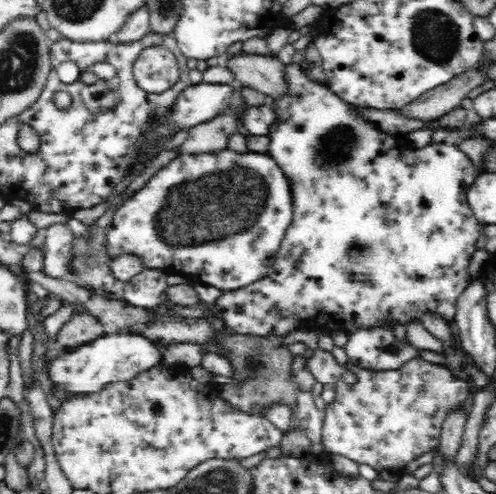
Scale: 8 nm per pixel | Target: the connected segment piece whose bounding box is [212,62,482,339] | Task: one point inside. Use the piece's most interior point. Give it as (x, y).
(381, 233)

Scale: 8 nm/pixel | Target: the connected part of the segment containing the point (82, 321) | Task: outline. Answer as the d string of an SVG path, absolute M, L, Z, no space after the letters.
M88 312L73 313L68 322L58 330L56 341L65 349L82 346L104 335L104 327L98 318Z

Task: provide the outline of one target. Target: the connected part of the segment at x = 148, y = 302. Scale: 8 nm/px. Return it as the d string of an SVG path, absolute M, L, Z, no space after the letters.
M143 268L124 285L123 300L137 307L151 309L162 303L160 296L169 287L167 274L160 269Z

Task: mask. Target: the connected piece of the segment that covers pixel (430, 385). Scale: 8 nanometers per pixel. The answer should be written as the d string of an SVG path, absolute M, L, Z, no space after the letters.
M414 358L414 360L410 360L410 362L404 362L400 368L396 368L396 370L382 370L382 371L372 371L372 370L364 370L358 367L354 367L354 365L350 365L350 363L346 363L346 370L352 372L356 376L356 382L349 384L345 383L343 380L336 383L336 396L334 396L334 400L330 402L330 404L326 404L326 408L324 408L324 422L322 427L322 440L320 440L320 446L324 448L324 452L330 456L332 454L340 454L340 456L346 456L352 461L356 463L369 465L370 467L376 469L377 471L388 471L388 473L392 475L400 476L404 466L411 461L414 461L418 456L422 456L425 452L430 452L440 440L440 427L446 413L450 409L463 408L465 407L465 400L468 395L468 382L464 376L461 376L459 373L456 373L450 370L448 367L442 365L432 364L432 362L426 362L420 358Z

